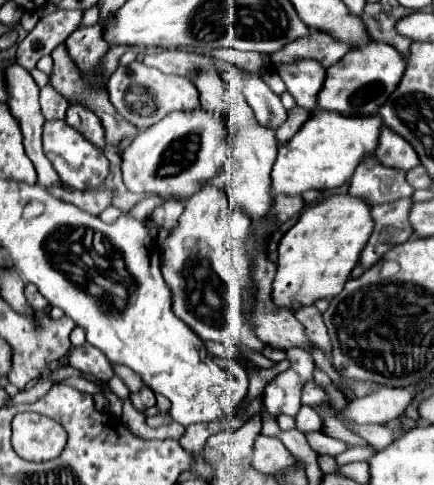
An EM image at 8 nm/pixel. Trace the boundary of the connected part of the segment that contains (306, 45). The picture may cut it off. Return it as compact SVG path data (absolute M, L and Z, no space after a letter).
M311 31L309 37L305 39L297 39L293 43L289 43L285 49L277 51L271 55L273 63L281 63L281 61L293 61L297 57L311 57L317 59L323 67L331 67L333 63L337 63L351 47L347 43L339 43L333 37L319 33L319 31Z

